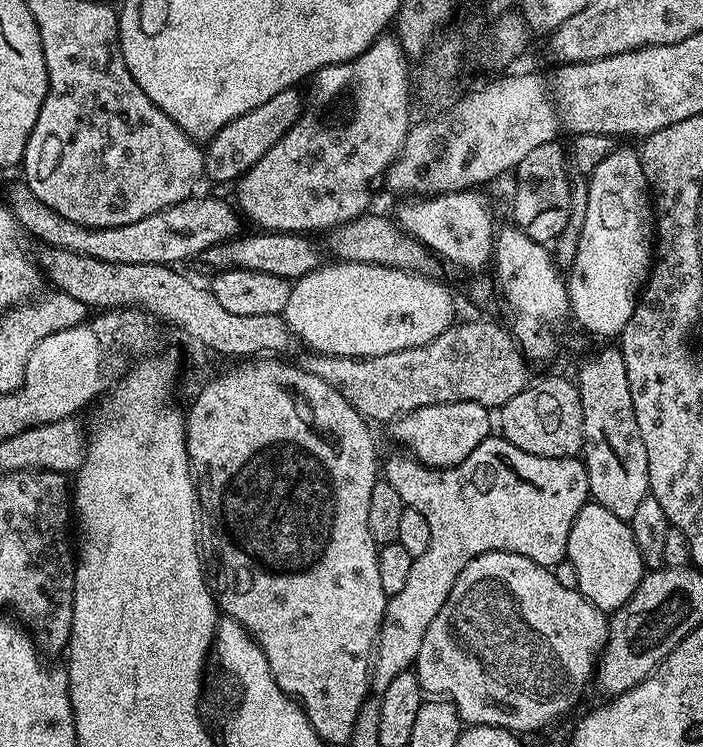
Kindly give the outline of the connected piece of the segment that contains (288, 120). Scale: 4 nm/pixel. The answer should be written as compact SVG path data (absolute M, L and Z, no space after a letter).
M295 87L282 90L274 94L270 102L262 102L262 106L222 126L222 130L218 130L218 134L214 134L214 138L207 141L203 149L204 176L224 184L227 180L239 181L245 172L249 172L262 158L262 154L266 154L266 150L270 150L270 146L274 146L274 142L278 142L278 138L282 138L300 117L302 96L296 91Z

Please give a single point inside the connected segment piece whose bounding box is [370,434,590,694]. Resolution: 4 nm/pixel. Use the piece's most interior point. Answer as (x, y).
(499, 499)

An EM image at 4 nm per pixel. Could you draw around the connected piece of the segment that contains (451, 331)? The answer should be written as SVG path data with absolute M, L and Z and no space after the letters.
M468 320L465 324L453 322L445 332L438 334L438 338L422 346L363 358L307 354L308 356L298 360L298 366L306 370L306 374L314 374L314 378L322 378L322 382L334 386L334 390L338 390L338 394L342 394L342 398L346 398L346 402L350 402L350 406L354 406L354 410L358 410L358 414L362 414L369 422L395 422L420 408L454 402L478 402L489 410L499 410L506 402L510 402L510 398L514 398L514 394L518 394L530 383L529 361L520 351L511 331L501 324L495 324L492 320Z

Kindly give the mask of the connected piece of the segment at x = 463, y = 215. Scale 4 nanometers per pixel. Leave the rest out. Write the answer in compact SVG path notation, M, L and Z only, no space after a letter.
M480 190L447 192L441 196L408 198L394 213L400 229L408 232L420 245L428 249L433 257L445 260L456 268L472 272L475 268L489 267L494 256L494 227L488 200Z

